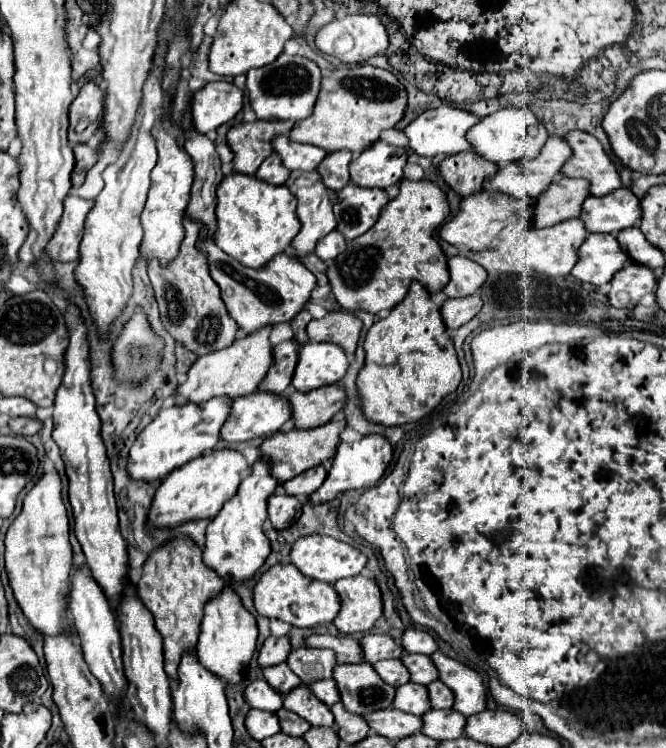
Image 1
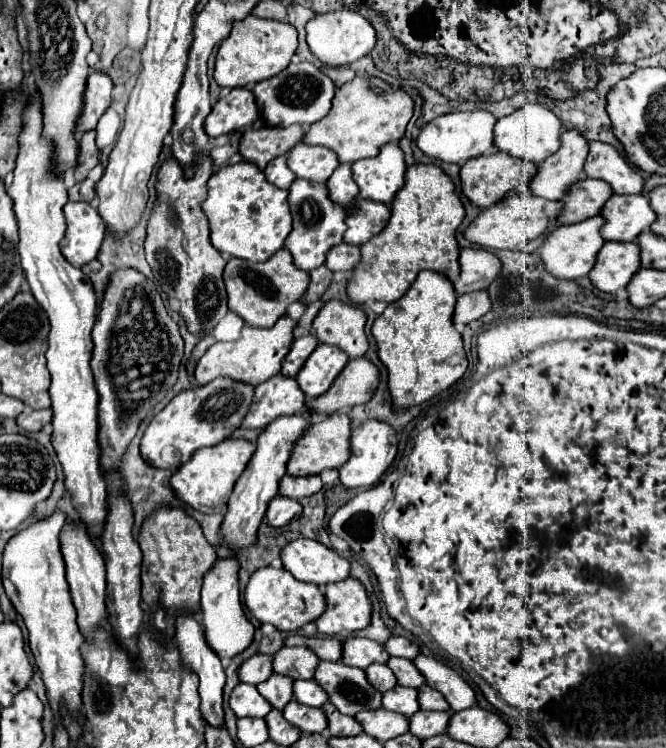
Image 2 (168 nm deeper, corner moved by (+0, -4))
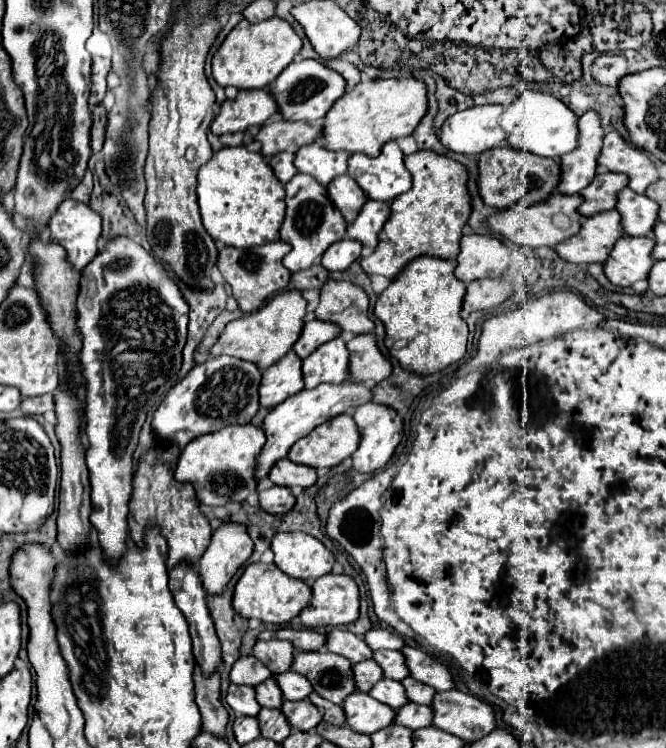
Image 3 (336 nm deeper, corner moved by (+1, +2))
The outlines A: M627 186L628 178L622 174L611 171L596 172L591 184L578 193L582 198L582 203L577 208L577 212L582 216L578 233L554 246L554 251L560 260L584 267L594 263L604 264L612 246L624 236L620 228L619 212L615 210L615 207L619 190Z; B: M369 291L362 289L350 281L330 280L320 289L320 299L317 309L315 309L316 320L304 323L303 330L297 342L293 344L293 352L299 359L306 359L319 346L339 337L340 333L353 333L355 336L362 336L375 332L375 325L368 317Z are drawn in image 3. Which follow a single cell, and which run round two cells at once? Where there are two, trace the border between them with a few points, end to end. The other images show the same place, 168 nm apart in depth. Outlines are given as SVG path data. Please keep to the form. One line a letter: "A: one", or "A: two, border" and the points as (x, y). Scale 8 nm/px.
A: two, border (614, 209), (603, 210), (582, 218)
B: two, border (316, 320), (326, 320), (333, 323), (339, 328), (340, 332)

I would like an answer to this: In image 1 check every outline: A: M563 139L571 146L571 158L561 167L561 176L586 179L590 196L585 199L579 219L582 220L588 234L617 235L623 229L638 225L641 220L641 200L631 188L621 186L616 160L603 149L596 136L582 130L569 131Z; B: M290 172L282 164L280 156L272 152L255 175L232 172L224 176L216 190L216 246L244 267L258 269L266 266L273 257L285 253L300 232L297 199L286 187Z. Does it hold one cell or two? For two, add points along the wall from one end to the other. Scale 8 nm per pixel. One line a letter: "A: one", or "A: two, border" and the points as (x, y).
A: two, border (621, 186), (606, 194), (590, 196)
B: two, border (254, 176), (272, 184), (285, 184)

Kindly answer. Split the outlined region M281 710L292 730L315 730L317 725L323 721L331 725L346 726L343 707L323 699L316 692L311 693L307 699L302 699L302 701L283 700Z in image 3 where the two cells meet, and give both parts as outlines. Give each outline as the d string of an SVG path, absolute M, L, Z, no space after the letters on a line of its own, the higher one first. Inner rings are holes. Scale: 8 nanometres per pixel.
M313 692L308 696L309 701L323 712L323 721L336 726L346 726L345 711L342 706L336 705L332 701L323 699L318 693Z
M308 698L302 701L283 700L281 710L292 730L315 730L317 725L323 722L323 712L316 708Z

